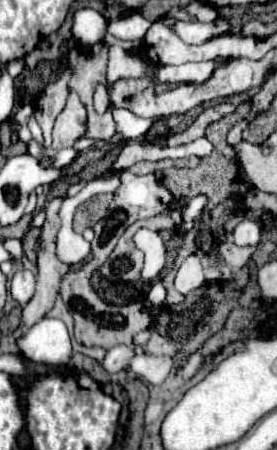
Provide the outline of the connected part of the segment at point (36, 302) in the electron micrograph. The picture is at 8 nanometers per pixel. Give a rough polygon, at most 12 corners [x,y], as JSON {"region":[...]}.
{"region":[[62,198],[48,202],[40,234],[36,294],[22,310],[24,328],[52,310],[70,266],[56,256]]}

